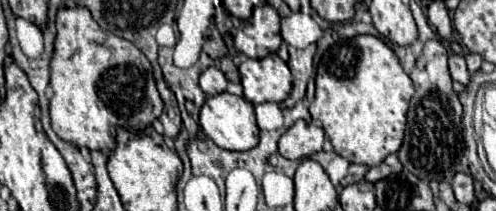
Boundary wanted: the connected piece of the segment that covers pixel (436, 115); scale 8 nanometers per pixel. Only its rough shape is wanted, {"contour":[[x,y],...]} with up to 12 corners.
{"contour":[[427,40],[409,74],[403,168],[451,182],[465,152],[449,52]]}

